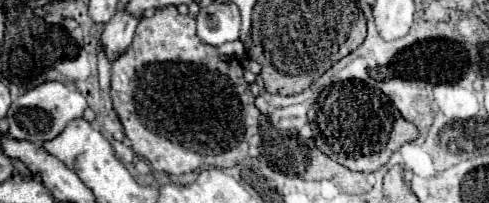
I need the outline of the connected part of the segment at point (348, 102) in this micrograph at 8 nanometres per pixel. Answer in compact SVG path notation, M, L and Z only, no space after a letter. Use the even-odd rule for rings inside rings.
M360 80L326 86L310 108L310 126L318 150L356 172L380 170L402 144L418 138L418 128L402 118L390 98Z

